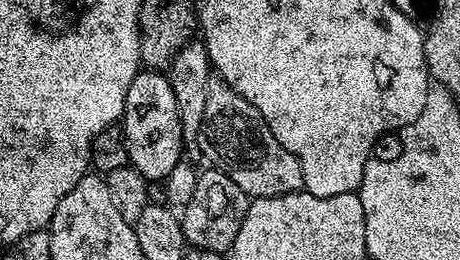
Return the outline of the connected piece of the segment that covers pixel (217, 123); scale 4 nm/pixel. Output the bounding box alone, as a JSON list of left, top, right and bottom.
[203,79,304,198]

